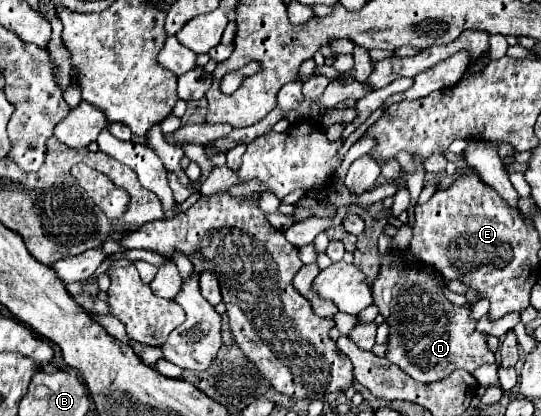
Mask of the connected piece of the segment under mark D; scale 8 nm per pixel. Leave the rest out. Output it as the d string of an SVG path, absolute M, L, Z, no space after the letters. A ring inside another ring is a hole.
M392 254L380 256L380 272L378 272L376 280L372 282L374 304L378 306L386 324L390 326L386 358L418 382L438 382L438 380L446 378L450 372L454 372L456 368L474 372L482 364L496 362L494 354L490 352L490 348L486 344L486 334L478 332L476 320L470 318L470 306L452 304L442 292L442 282L444 282L444 278L436 276L434 268L430 268L430 266L422 268L418 262L408 262L404 256L400 256L394 262Z

